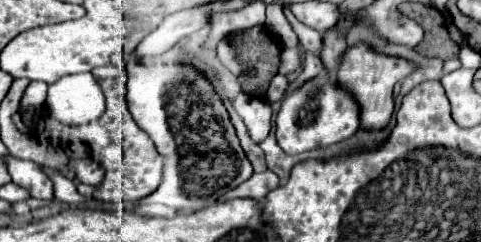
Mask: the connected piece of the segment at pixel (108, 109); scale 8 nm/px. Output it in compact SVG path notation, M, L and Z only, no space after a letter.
M119 75L115 79L97 79L101 91L105 95L105 111L99 119L87 125L63 125L49 115L49 109L39 107L37 117L33 121L33 137L45 141L53 147L63 147L67 143L85 143L91 151L91 157L99 161L105 171L103 181L99 183L97 191L93 193L95 199L107 203L135 203L147 195L151 195L163 179L163 155L155 149L151 137L135 123L127 109L127 75Z

